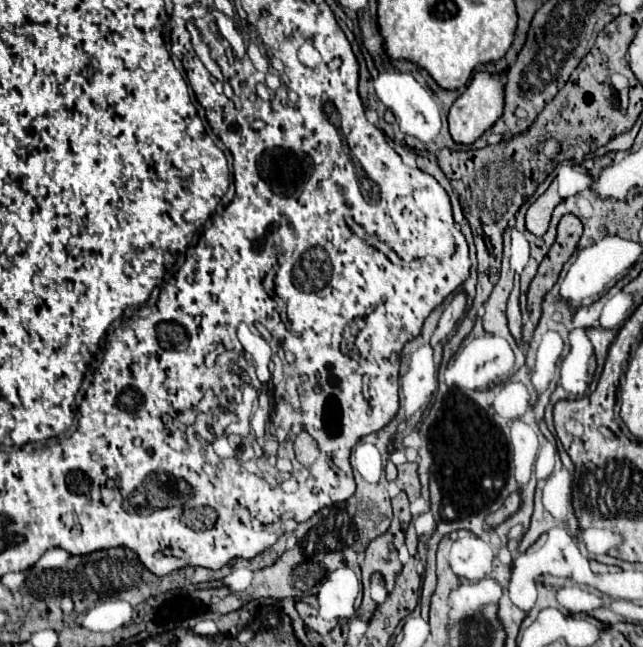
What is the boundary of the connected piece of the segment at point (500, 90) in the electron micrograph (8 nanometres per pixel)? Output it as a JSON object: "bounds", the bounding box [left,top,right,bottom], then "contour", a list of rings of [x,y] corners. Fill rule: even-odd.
{"bounds":[448,73,504,145],"contour":[[[476,73],[466,87],[466,91],[452,103],[450,113],[448,113],[448,125],[450,125],[450,135],[456,143],[460,145],[472,145],[486,129],[494,125],[494,121],[502,115],[504,109],[504,85],[502,77],[490,75],[490,73]]]}

